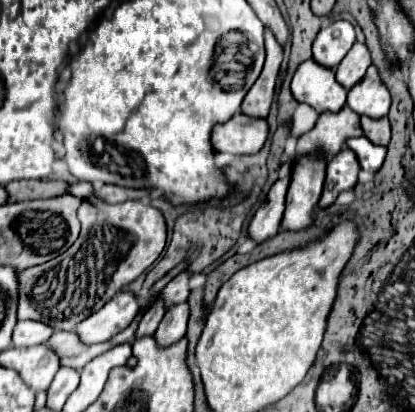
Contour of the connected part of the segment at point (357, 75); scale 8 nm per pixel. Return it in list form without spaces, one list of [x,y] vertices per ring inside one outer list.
[[[355,42],[349,54],[337,66],[337,82],[349,90],[365,76],[369,66],[371,66],[371,56],[369,56],[367,46]]]

